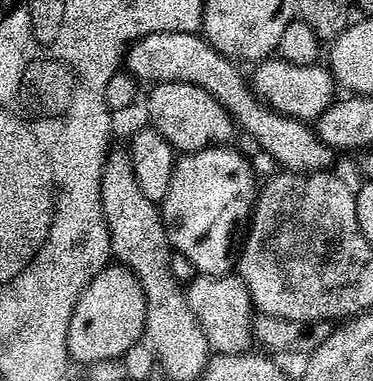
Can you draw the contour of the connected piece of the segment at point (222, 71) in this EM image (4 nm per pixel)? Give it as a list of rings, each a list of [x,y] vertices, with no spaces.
[[[162,31],[146,35],[128,46],[122,65],[131,77],[143,84],[145,81],[148,87],[166,83],[190,83],[202,87],[204,93],[218,99],[220,106],[239,128],[241,125],[280,164],[281,170],[318,173],[333,168],[334,150],[318,140],[315,132],[303,122],[293,117],[283,117],[257,99],[247,85],[245,74],[243,77],[236,70],[239,68],[208,44],[199,32]]]

